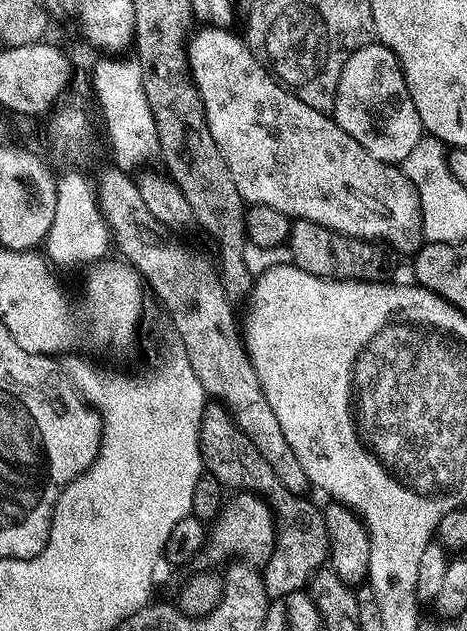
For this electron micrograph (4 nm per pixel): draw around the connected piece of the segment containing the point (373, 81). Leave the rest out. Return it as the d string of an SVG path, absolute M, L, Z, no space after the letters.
M382 42L362 46L346 61L341 80L335 90L333 117L343 131L349 133L375 160L387 165L399 164L399 78L404 76L399 58Z

